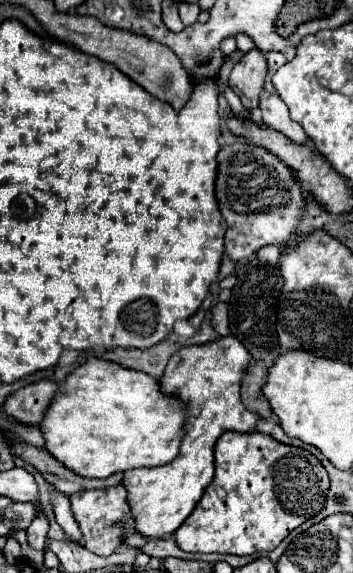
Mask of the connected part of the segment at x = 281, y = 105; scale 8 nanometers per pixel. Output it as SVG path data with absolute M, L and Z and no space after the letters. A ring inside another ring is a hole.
M277 92L273 94L265 94L261 98L261 104L259 104L259 110L261 110L261 116L263 116L263 122L279 132L283 132L289 140L293 142L301 142L301 144L307 144L309 138L305 136L305 130L293 122L289 118L289 110L285 106L285 102L279 98Z

